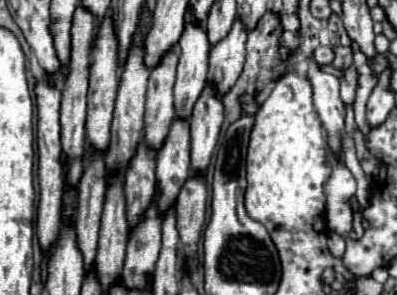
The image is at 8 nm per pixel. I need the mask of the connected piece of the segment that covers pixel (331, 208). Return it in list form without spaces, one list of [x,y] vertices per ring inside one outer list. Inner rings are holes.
[[[331,159],[331,163],[333,163],[333,173],[325,185],[327,221],[329,221],[329,229],[333,229],[339,235],[347,235],[353,227],[353,213],[347,199],[355,195],[357,181],[343,161]]]

